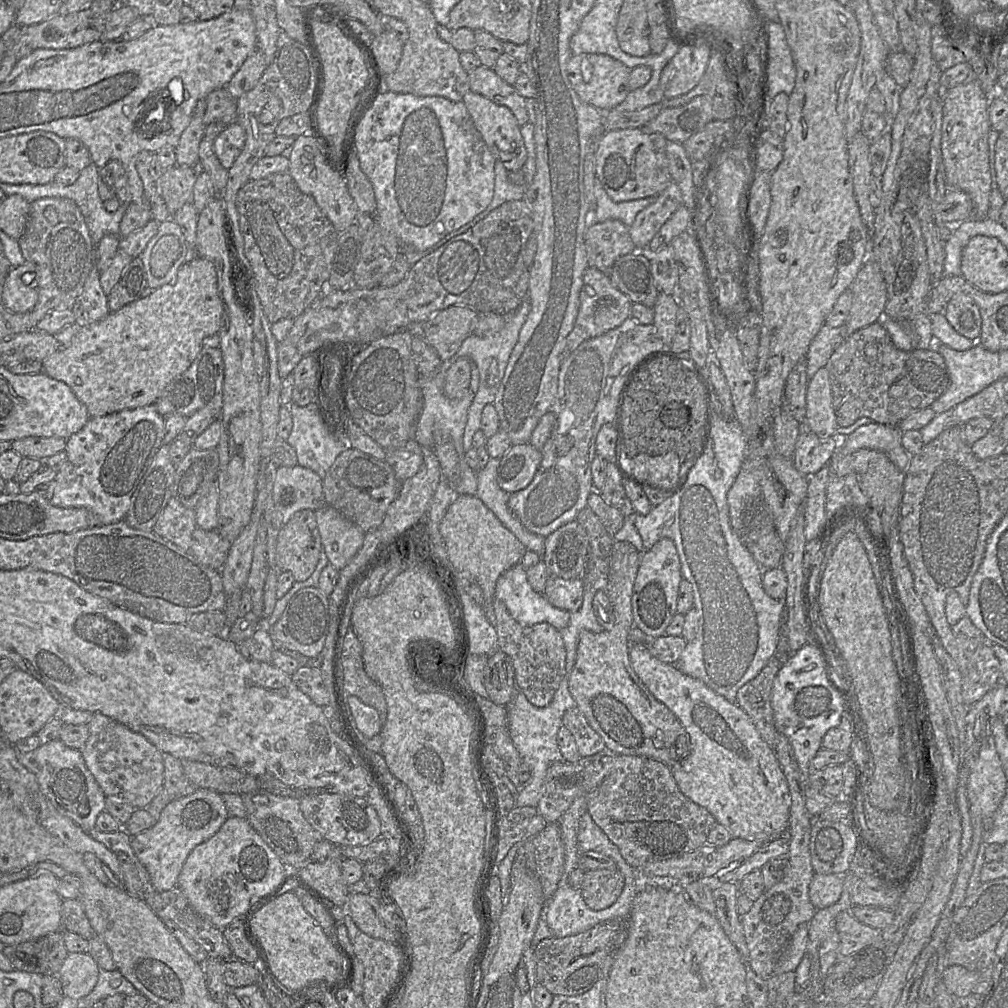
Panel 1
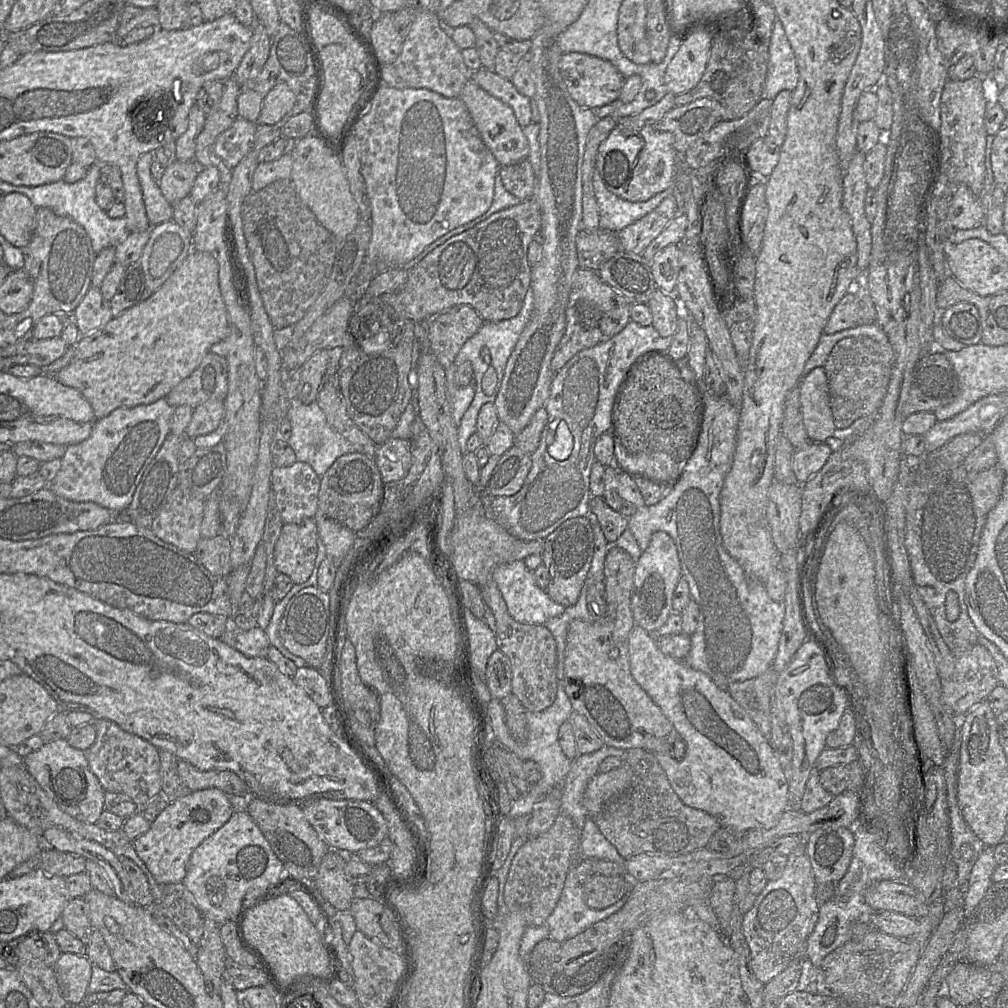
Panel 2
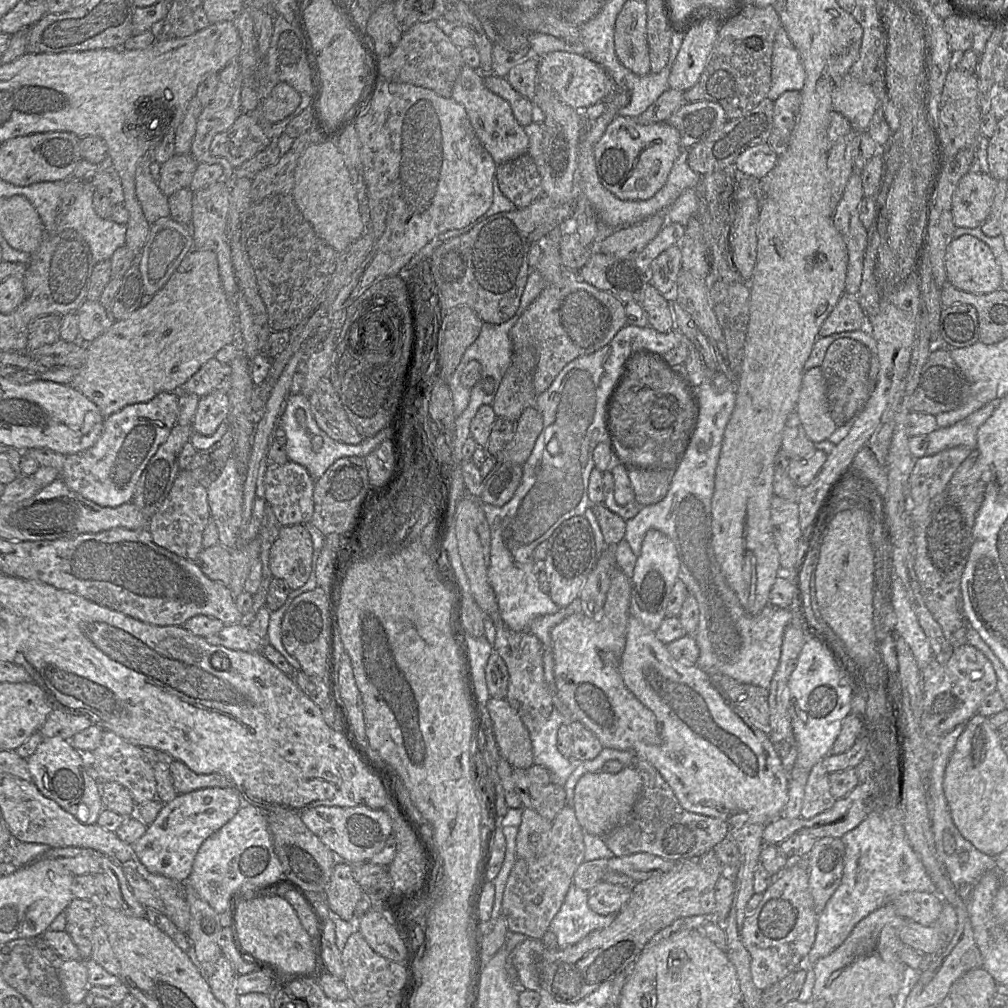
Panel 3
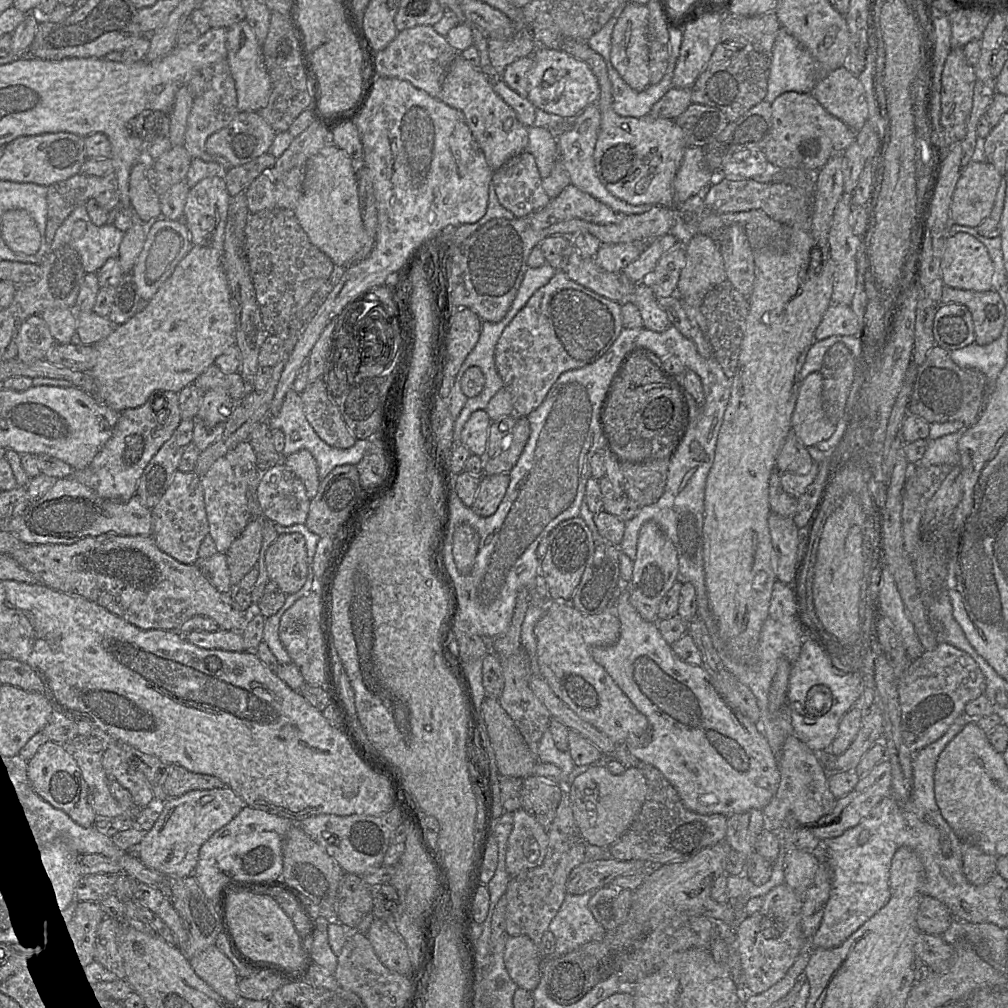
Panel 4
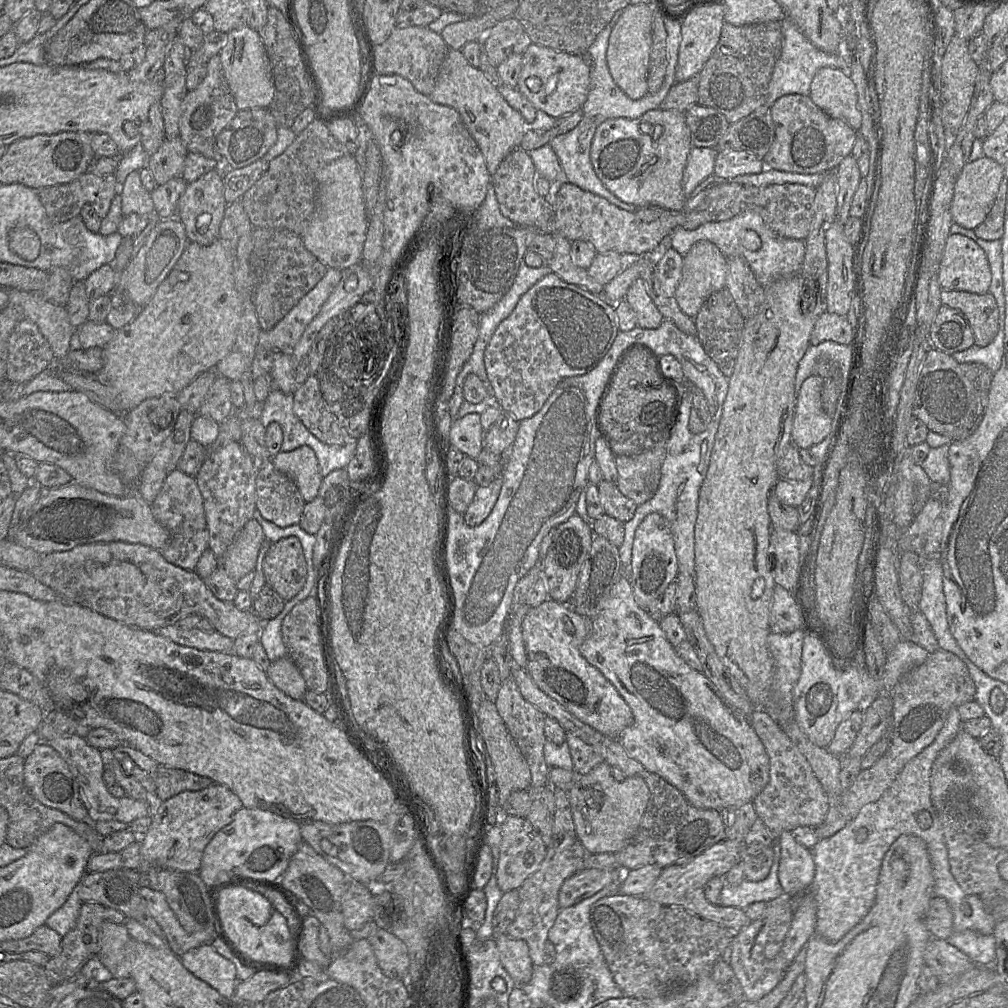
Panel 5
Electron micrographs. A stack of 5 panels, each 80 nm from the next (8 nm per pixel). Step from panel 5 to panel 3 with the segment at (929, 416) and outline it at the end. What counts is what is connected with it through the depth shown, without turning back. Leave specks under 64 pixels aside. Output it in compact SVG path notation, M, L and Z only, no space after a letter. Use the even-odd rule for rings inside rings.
M937 349L930 352L927 361L923 365L918 386L908 396L908 410L933 416L955 410L968 400L970 387L970 382L953 361L950 352L945 349Z

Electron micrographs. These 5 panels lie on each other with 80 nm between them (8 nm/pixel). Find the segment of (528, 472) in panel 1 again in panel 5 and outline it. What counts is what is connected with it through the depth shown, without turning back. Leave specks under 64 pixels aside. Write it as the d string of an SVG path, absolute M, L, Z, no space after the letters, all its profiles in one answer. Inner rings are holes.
M502 477L494 479L488 486L478 486L473 501L463 513L468 526L481 524L491 513L503 485Z

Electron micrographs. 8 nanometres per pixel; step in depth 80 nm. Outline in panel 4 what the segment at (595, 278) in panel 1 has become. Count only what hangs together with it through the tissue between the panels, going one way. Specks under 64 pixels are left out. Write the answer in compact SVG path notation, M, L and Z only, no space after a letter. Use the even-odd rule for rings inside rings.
M557 271L546 285L539 288L531 296L526 305L515 315L512 321L505 327L495 347L495 365L503 381L504 387L506 387L512 395L514 415L516 417L526 417L532 411L537 409L542 404L548 392L550 391L554 383L558 380L561 374L569 370L579 369L588 366L594 363L608 351L608 349L612 346L614 341L620 335L621 331L624 329L621 314L621 305L621 303L612 301L611 299L607 299L601 295L598 295L595 292L574 282L564 271Z

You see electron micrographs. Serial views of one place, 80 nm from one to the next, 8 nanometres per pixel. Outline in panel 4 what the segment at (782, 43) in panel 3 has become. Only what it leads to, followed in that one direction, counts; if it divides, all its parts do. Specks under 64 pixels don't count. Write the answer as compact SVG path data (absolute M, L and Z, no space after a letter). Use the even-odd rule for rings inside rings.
M780 27L772 49L765 100L772 104L778 96L789 91L810 94L817 82L817 64L813 57Z

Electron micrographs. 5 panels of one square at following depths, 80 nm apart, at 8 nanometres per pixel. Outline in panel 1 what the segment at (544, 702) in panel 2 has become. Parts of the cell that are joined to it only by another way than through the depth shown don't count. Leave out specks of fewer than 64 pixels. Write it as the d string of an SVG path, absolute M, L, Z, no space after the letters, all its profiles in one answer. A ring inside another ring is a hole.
M494 599L498 650L511 660L517 689L525 694L530 703L546 707L552 701L560 681L566 675L566 650L560 631L548 623L523 626L514 620L505 604Z

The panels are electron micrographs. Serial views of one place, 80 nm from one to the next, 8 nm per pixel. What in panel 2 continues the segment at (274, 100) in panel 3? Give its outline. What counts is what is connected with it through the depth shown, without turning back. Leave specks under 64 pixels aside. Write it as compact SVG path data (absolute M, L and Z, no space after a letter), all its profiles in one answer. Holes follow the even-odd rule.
M286 83L275 85L265 97L258 124L276 124L295 104L295 95Z

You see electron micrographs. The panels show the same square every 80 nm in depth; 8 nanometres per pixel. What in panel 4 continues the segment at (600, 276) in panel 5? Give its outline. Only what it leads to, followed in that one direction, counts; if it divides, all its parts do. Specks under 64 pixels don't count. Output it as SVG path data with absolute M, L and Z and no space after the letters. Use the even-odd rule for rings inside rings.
M641 241L602 244L594 259L607 272L621 272L641 255L648 244Z

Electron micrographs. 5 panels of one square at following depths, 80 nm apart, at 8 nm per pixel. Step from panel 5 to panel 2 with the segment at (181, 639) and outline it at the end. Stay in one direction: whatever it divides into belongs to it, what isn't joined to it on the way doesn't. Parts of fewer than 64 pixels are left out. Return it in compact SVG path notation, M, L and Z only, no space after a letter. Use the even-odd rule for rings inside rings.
M258 626L248 631L228 627L220 640L247 657L267 657L270 646L265 630Z

